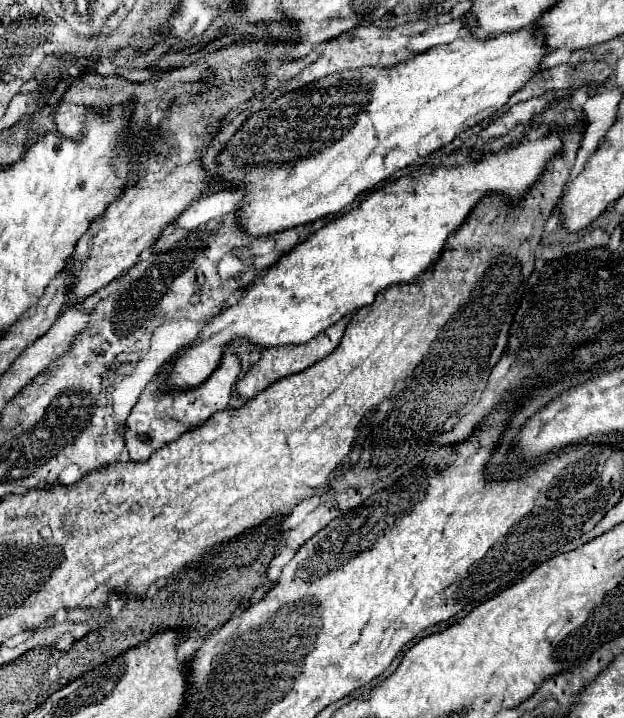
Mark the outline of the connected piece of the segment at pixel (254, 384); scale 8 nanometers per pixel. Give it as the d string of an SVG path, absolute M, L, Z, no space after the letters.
M344 316L344 320L340 320L340 324L332 324L332 328L328 328L328 332L320 332L320 336L316 336L316 340L310 340L308 344L300 344L300 346L272 346L272 348L266 348L262 352L262 358L248 370L248 374L238 380L236 384L236 390L240 396L246 396L246 398L254 398L258 392L262 392L264 388L268 388L272 382L288 376L288 374L296 374L300 370L306 370L310 368L312 364L316 364L318 360L322 360L324 356L328 356L338 344L340 344L340 338L344 334L344 328L346 324L350 322L352 316Z

